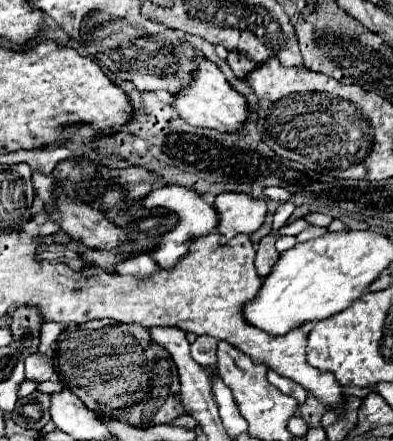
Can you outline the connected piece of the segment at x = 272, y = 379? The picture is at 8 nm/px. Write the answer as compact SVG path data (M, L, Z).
M268 370L268 382L274 384L280 392L284 392L284 394L288 394L288 396L294 396L300 406L304 404L306 396L308 396L308 392L306 392L300 384L296 384L296 382L292 382L292 380L288 380L288 378L280 376L280 374L276 374L274 370Z

